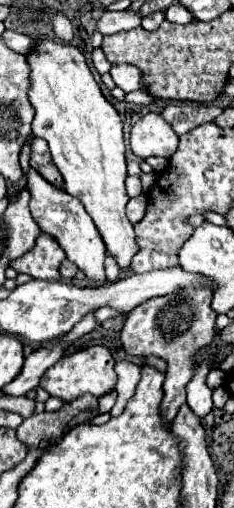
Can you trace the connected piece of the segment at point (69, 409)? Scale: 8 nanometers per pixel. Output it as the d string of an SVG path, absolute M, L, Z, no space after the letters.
M92 395L78 397L76 401L64 403L64 407L56 413L40 413L40 415L30 415L28 419L22 421L22 425L16 429L16 437L28 445L30 449L46 449L54 441L58 441L66 429L66 425L80 415L82 411L92 411L96 415L98 409L98 399Z

